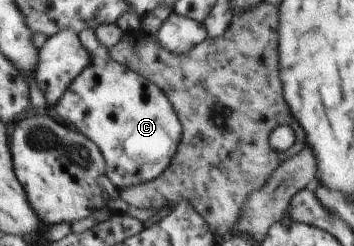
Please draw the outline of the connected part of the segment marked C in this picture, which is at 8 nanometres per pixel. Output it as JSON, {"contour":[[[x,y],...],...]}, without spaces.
{"contour":[[[80,31],[90,65],[72,81],[55,111],[64,124],[94,141],[106,159],[108,179],[120,190],[152,182],[170,167],[182,141],[180,119],[164,95],[140,72],[132,71],[110,57],[108,47],[98,41],[96,31]]]}

